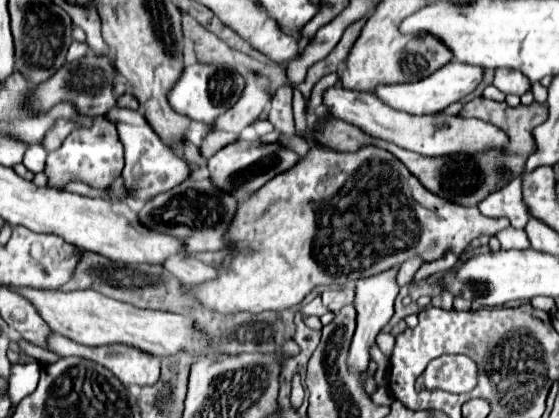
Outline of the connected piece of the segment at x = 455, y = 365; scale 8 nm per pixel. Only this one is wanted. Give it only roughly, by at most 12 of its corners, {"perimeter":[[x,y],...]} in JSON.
{"perimeter":[[463,356],[429,362],[418,390],[469,392],[479,366]]}

